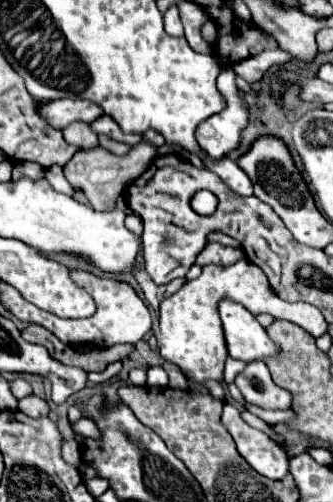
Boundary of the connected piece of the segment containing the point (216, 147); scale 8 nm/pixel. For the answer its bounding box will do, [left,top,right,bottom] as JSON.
[196,69,248,157]

